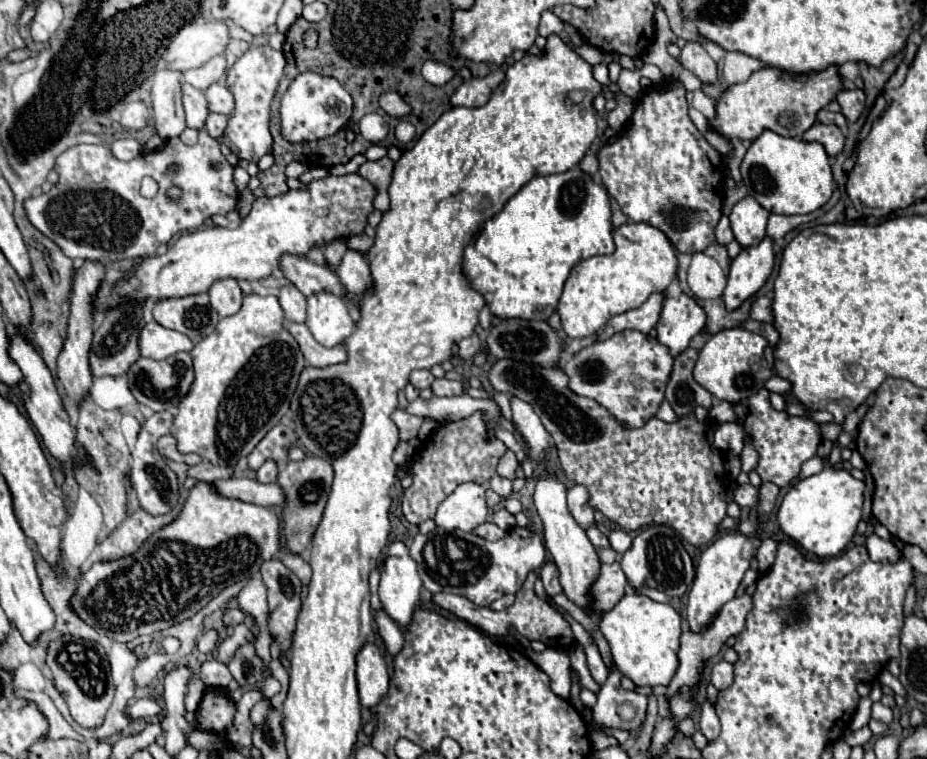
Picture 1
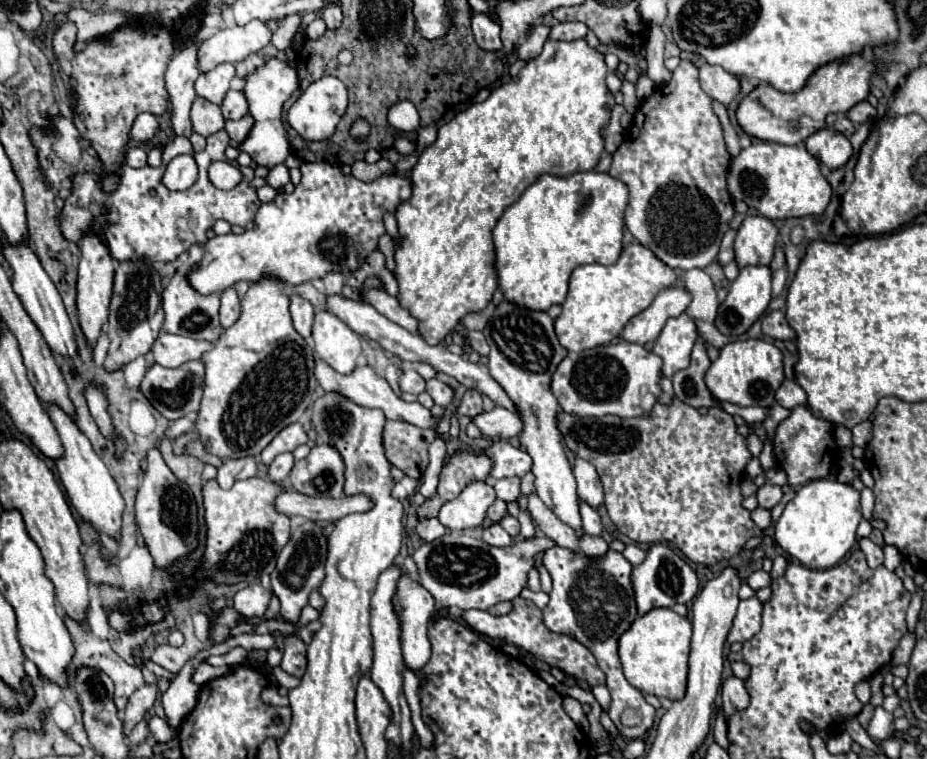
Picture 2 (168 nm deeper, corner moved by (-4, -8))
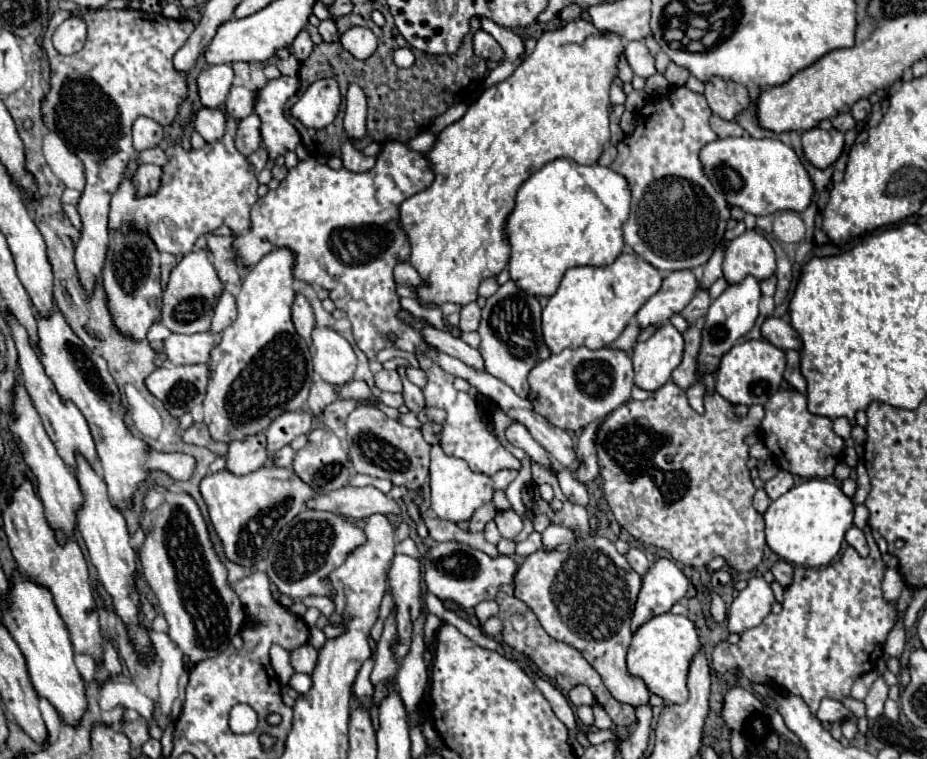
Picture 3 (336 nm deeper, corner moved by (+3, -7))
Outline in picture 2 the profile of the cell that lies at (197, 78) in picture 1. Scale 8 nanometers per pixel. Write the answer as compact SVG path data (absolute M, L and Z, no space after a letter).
M231 63L217 65L215 69L199 75L199 79L195 83L195 91L199 97L203 97L215 105L221 105L225 93L229 91L229 81L233 79L233 75L235 75L235 67Z

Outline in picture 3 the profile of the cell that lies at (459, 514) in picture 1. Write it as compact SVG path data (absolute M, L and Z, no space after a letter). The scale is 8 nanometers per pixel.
M432 446L432 464L430 464L430 488L432 488L432 510L438 518L448 522L468 522L476 508L492 500L494 488L492 478L472 472L468 464L460 458L446 456L440 446Z

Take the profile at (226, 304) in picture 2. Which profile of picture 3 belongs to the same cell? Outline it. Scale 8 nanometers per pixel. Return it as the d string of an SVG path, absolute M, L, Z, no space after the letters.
M224 290L216 308L214 308L214 318L212 318L212 332L222 332L224 328L228 328L232 322L236 320L236 302L234 296Z

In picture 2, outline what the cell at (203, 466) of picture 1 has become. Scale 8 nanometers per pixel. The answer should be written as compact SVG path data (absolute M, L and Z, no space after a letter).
M241 457L241 459L227 459L223 467L219 467L217 481L223 489L229 489L239 479L249 479L257 475L257 457Z

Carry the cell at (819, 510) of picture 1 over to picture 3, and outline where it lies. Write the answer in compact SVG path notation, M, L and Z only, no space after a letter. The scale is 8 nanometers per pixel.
M820 478L804 480L768 506L764 514L766 544L772 548L772 552L790 564L808 568L826 566L840 552L844 534L852 526L852 516L854 504L840 490L840 486Z

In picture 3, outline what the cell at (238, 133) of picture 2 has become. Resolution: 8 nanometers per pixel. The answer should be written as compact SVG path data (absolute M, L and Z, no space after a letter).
M250 114L238 122L236 130L236 148L240 154L250 156L260 148L260 118L256 114Z

